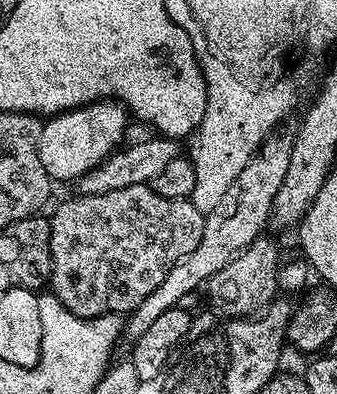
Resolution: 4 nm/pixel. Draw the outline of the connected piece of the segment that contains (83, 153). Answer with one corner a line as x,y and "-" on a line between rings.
106,98
48,117
41,126
39,162
43,162
43,170
47,170
50,181
76,182
104,162
125,136
125,116
127,109
124,104

